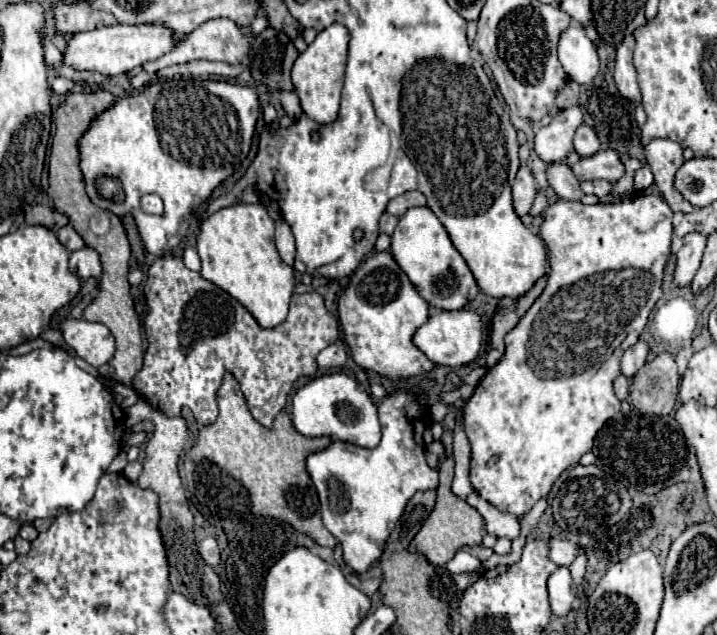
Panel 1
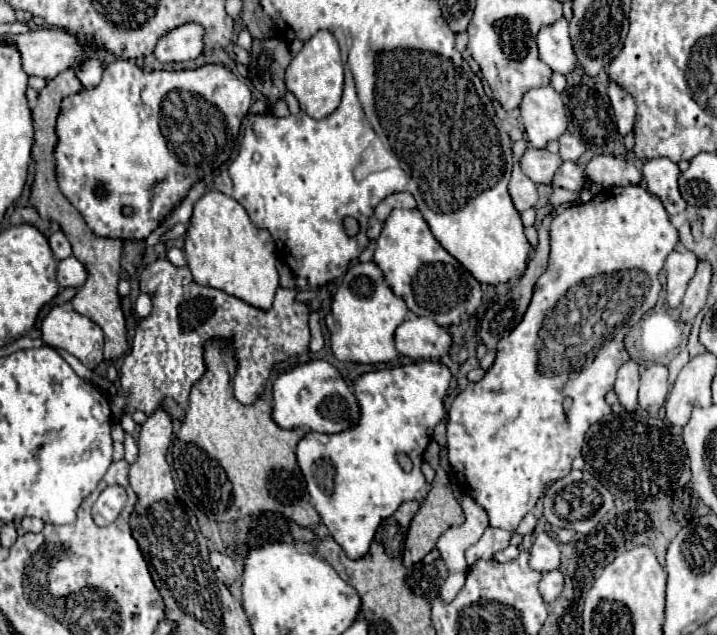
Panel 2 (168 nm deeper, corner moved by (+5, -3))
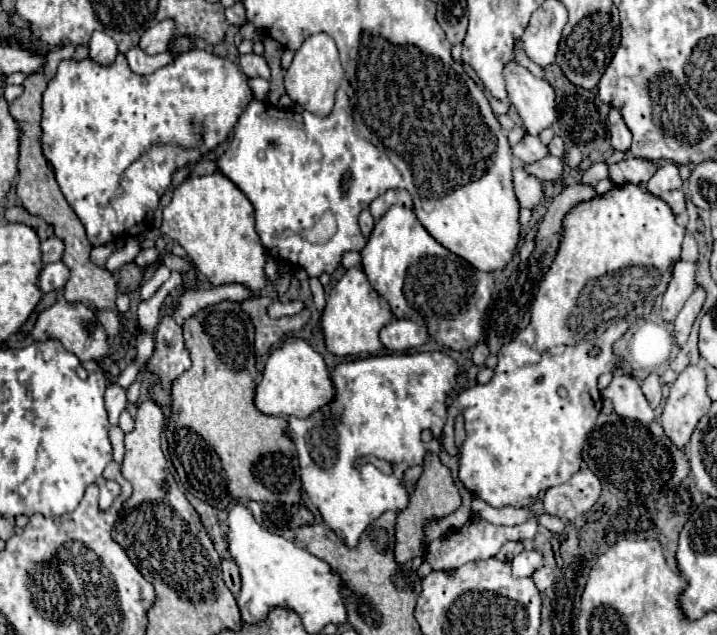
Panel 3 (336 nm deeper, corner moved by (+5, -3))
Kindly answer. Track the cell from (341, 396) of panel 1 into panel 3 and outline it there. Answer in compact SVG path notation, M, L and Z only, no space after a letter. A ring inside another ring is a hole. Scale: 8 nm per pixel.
M288 337L278 349L274 349L264 365L262 381L256 383L254 403L266 415L296 415L308 417L326 401L334 399L334 387L330 381L330 371L322 355L308 345L304 339Z

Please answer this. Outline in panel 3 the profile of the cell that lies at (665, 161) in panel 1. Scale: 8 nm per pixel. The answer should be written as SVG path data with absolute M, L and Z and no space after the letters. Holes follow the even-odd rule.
M664 163L654 175L652 179L646 183L646 189L660 197L662 201L666 201L672 209L674 215L680 215L686 211L686 203L684 203L684 193L682 193L682 179L678 173L678 167L674 163Z

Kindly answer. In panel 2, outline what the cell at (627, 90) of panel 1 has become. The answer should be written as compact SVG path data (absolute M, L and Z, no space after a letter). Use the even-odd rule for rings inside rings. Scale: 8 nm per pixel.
M610 79L608 97L610 97L614 119L618 123L618 131L622 135L630 133L634 127L634 119L636 119L636 105L634 105L632 95L628 95L628 91L624 91L616 81Z

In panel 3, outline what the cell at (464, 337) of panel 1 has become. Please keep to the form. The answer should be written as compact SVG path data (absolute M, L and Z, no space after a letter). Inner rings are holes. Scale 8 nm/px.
M392 319L386 327L382 327L380 331L380 341L386 349L390 351L408 351L408 349L416 349L422 347L428 339L428 331L426 327L408 321L408 319Z

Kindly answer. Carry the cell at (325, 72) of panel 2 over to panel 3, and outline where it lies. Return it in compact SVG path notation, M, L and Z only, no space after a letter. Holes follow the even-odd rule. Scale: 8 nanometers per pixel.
M316 33L316 35L310 35L302 43L302 47L294 53L294 61L284 75L284 87L294 103L302 105L306 111L310 111L314 115L324 117L334 107L334 93L336 93L342 77L344 77L344 73L342 73L342 65L340 65L340 57L338 57L334 39L326 33Z

